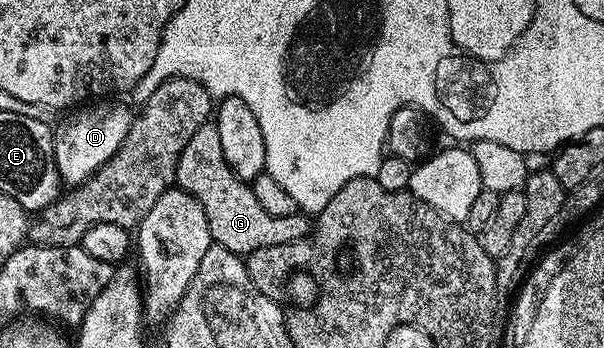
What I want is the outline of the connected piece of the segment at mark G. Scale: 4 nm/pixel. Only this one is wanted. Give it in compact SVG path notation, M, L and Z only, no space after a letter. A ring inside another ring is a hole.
M215 122L204 123L202 129L198 129L194 137L190 137L190 145L182 149L178 157L175 186L192 194L202 205L213 244L230 249L238 256L247 257L251 251L270 245L299 243L307 236L304 234L310 231L307 214L274 217L266 213L262 205L258 205L251 186L245 180L239 179L230 169L230 165L226 165L226 156L222 154Z

